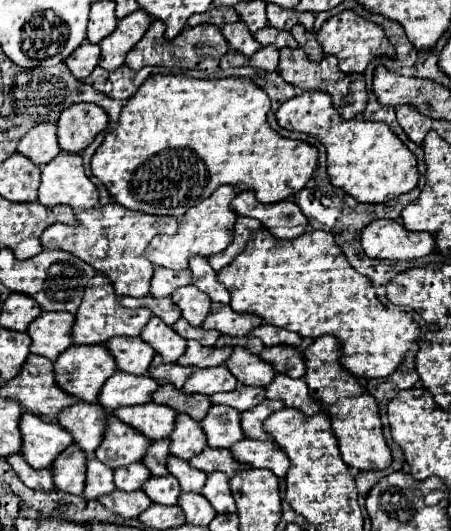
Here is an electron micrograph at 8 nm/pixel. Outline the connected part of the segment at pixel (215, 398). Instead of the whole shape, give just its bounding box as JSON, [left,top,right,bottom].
[209,385,265,411]

